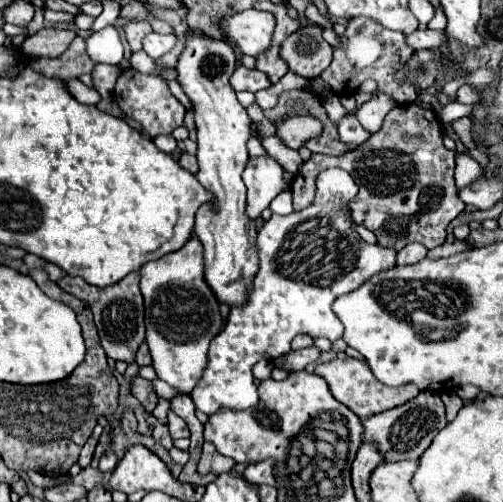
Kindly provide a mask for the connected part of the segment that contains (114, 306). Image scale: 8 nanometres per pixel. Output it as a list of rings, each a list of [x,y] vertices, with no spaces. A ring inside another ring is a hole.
[[[139,272],[129,274],[127,278],[119,280],[115,286],[107,286],[107,288],[89,286],[89,282],[83,282],[83,278],[73,278],[73,276],[65,276],[63,280],[59,280],[59,286],[91,306],[101,336],[101,344],[107,356],[113,360],[133,362],[139,344],[145,340],[145,322],[143,322],[145,314],[143,314],[143,300],[139,292]]]

